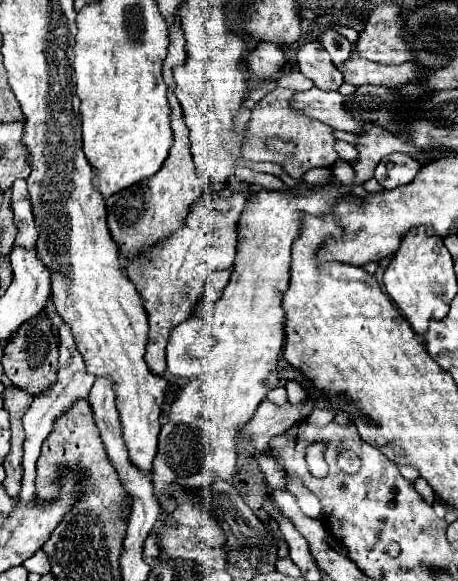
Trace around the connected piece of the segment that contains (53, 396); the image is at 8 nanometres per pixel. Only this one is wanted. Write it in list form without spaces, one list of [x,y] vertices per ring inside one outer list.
[[[65,321],[59,327],[59,373],[57,373],[57,383],[51,385],[51,389],[47,389],[45,393],[37,395],[31,403],[31,407],[27,409],[27,413],[23,415],[23,427],[25,427],[25,455],[23,455],[23,487],[19,493],[19,507],[25,507],[33,497],[35,497],[35,461],[39,457],[41,451],[41,443],[43,439],[51,433],[53,429],[53,421],[65,413],[77,399],[87,399],[91,385],[95,383],[93,373],[89,373],[85,369],[85,361],[81,357],[81,353],[77,353],[77,343],[73,343],[73,333],[69,333],[69,325],[65,325]]]

